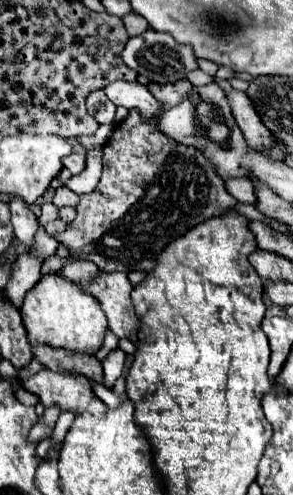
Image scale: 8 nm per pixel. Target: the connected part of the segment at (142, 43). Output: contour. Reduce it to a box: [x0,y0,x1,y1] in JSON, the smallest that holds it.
[121,29,197,83]

